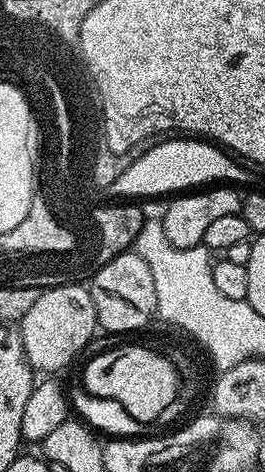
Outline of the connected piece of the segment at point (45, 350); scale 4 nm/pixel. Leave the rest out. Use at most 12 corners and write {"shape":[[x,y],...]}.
{"shape":[[81,284],[41,291],[22,316],[25,358],[53,376],[98,333]]}

